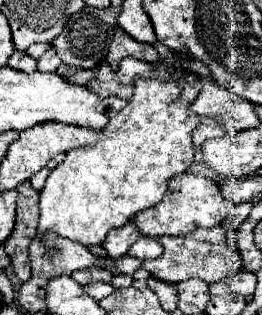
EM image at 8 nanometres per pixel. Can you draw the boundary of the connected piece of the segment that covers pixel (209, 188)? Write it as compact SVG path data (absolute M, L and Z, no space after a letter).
M182 173L182 175L176 175L176 177L170 179L166 197L162 197L162 201L158 205L138 213L138 217L130 217L130 221L146 237L188 235L188 233L192 233L194 229L200 229L200 227L216 227L216 225L220 225L230 215L232 207L234 205L230 201L226 201L226 197L222 197L222 191L216 185L216 181L206 179L202 175Z

